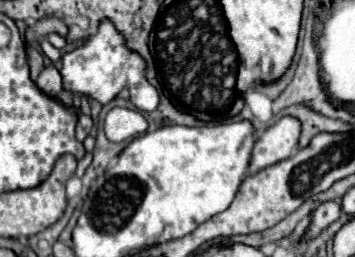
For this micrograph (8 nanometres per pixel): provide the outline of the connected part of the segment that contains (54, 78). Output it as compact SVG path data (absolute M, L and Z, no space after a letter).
M48 65L48 67L44 67L44 71L38 75L36 83L38 83L40 89L44 89L44 93L48 93L48 95L58 95L58 91L62 89L62 75L60 75L60 71L58 71L54 65Z

